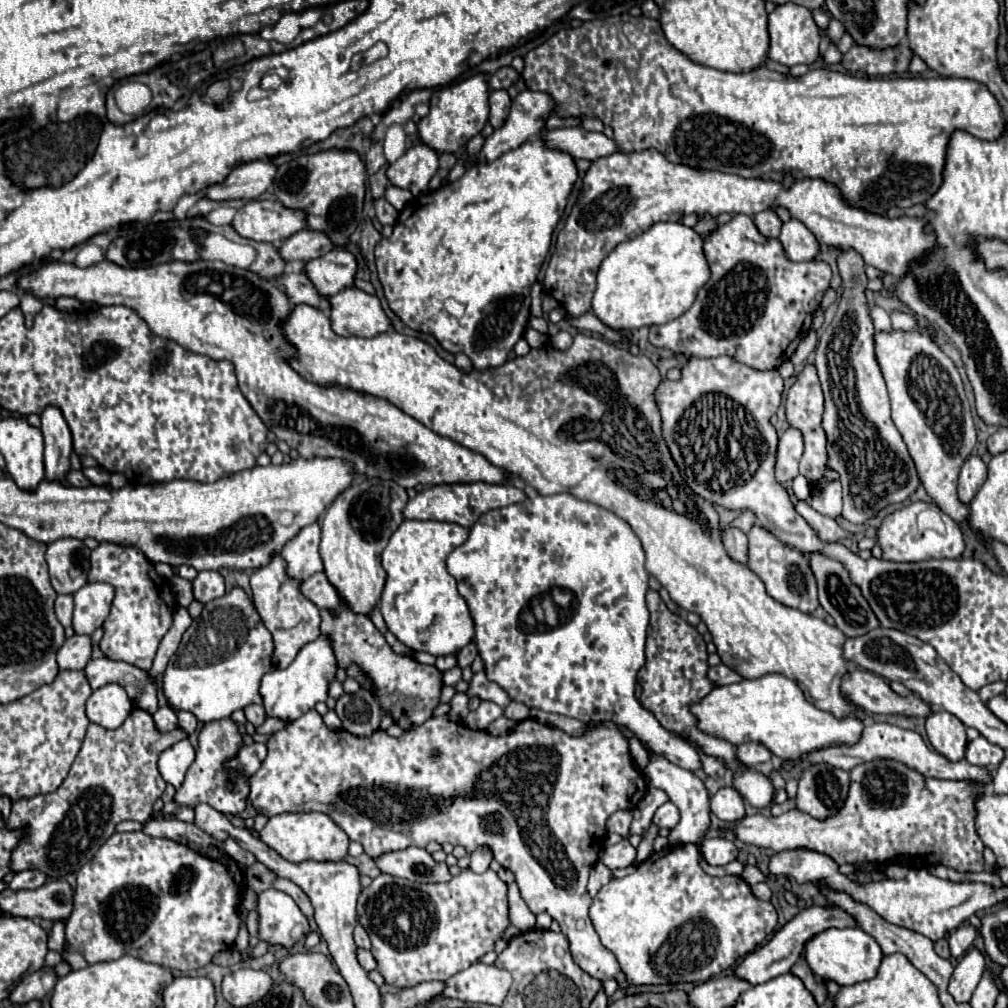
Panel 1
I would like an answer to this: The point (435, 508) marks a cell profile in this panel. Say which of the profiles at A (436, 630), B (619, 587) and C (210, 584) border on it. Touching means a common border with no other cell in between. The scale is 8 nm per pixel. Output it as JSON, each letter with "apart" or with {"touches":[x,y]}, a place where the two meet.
{"A":{"touches":[439,521]},"B":{"touches":[496,507]},"C":"apart"}

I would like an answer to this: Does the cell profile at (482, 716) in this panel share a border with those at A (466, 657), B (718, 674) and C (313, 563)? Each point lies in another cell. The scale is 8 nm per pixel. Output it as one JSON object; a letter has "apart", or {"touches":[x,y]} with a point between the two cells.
{"A":"apart","B":"apart","C":"apart"}

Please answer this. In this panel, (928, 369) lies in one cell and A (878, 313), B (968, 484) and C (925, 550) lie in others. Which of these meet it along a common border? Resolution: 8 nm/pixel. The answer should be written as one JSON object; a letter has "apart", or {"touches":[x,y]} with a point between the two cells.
{"A":{"touches":[883,331]},"B":{"touches":[957,482]},"C":{"touches":[953,519]}}

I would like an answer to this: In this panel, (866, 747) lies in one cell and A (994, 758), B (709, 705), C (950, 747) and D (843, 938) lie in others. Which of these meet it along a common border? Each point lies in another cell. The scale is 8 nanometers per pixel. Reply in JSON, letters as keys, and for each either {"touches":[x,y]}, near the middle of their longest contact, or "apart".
{"A":{"touches":[977,766]},"B":{"touches":[838,745]},"C":{"touches":[947,757]},"D":"apart"}

